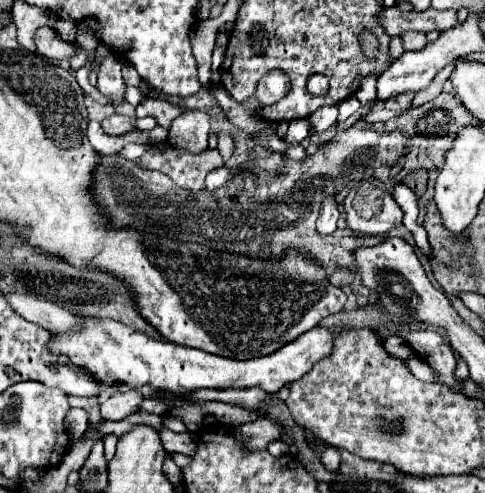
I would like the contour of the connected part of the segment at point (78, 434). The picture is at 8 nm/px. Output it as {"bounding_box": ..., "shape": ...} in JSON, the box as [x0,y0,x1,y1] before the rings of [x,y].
{"bounding_box":[65,409,87,443],"shape":[[[69,409],[67,415],[65,415],[65,427],[67,427],[67,433],[69,433],[69,439],[75,443],[79,441],[85,431],[87,431],[87,411],[83,409]]]}

